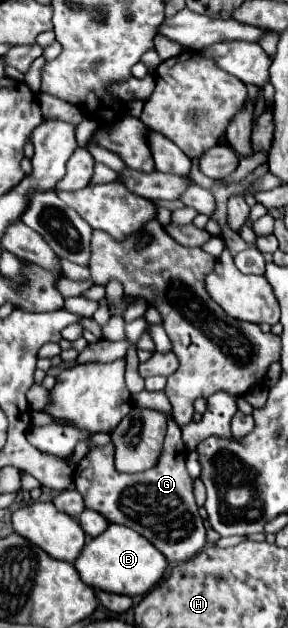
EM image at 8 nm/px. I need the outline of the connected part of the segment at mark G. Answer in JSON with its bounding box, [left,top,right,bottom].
[74,419,206,563]

